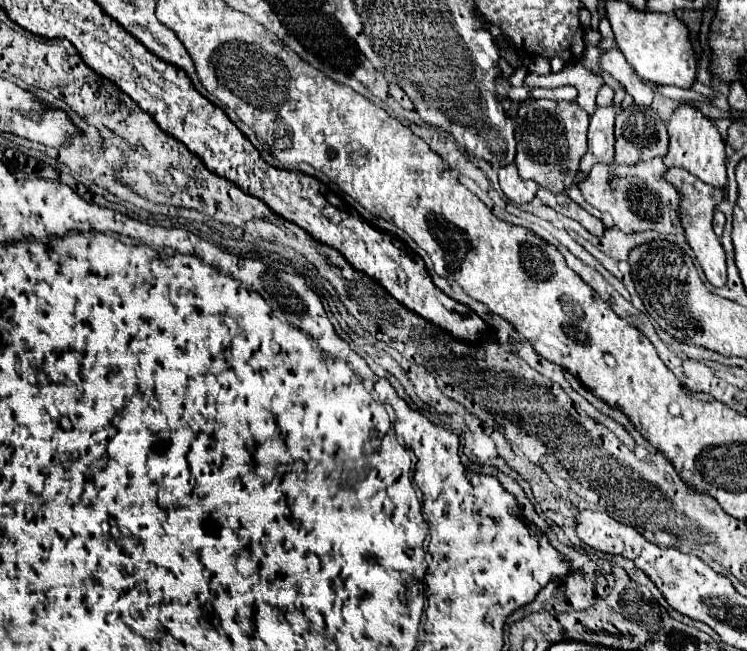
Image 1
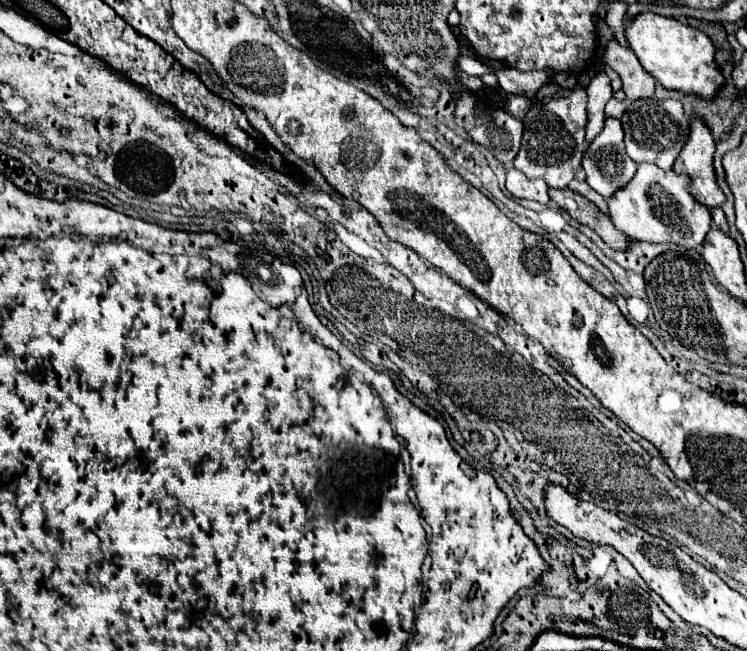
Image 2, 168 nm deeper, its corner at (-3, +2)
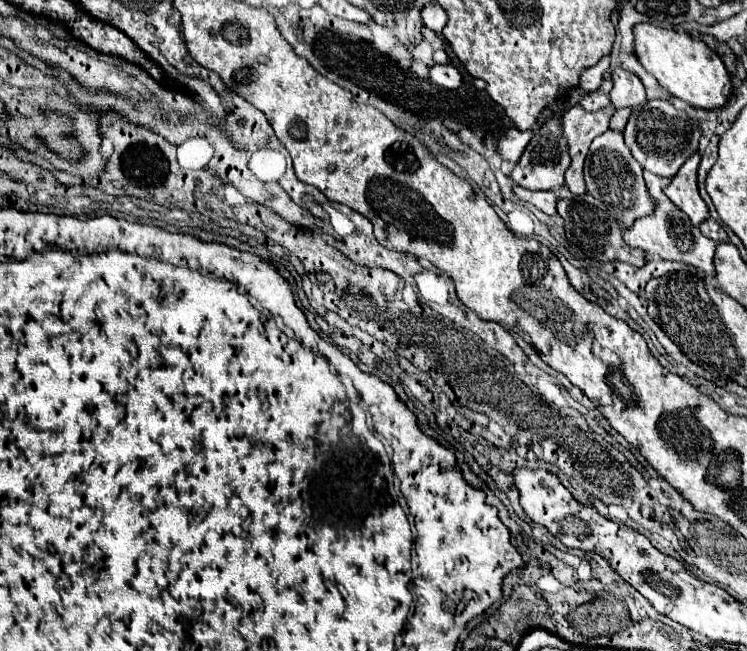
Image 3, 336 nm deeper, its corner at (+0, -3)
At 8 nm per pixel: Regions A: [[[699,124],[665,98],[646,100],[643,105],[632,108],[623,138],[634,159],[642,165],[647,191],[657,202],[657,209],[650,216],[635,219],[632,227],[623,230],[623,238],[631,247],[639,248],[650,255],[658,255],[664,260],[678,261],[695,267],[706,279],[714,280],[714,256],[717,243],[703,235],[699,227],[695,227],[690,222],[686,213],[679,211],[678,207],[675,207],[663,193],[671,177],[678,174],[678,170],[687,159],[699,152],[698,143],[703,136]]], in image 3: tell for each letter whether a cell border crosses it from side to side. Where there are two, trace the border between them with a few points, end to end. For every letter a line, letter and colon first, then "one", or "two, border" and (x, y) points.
A: two, border (643, 170), (646, 169), (660, 176), (670, 178)

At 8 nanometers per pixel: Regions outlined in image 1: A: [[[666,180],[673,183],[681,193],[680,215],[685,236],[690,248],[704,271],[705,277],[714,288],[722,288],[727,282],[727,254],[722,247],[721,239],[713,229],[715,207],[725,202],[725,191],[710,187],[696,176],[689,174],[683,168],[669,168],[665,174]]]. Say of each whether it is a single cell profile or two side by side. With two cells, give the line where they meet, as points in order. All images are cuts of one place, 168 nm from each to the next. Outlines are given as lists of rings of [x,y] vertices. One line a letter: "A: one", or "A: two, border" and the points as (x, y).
A: one

